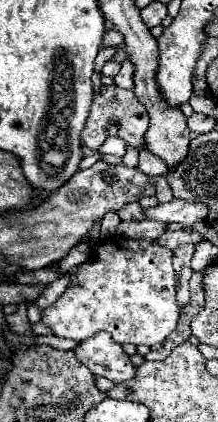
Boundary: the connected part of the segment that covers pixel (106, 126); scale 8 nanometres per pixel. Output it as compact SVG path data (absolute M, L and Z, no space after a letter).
M110 85L110 87L102 87L102 91L94 97L92 107L90 107L90 115L88 115L84 129L80 133L80 143L90 149L100 149L100 145L104 143L106 137L120 137L126 141L128 147L144 151L146 149L146 143L144 143L146 127L148 127L146 109L136 101L134 93L120 89L116 85Z

